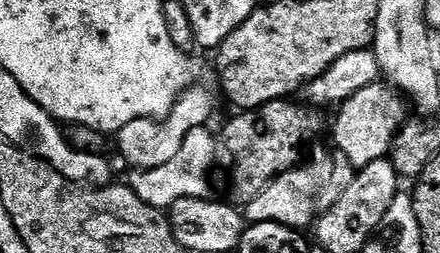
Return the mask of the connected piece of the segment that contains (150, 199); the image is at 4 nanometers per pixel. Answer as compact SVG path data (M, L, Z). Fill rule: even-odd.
M203 125L189 130L189 134L185 134L185 142L181 142L180 152L170 162L165 162L165 166L128 171L125 180L133 194L137 194L141 202L164 210L170 209L171 204L181 198L212 199L211 171L217 168L217 140L211 137L209 129Z

